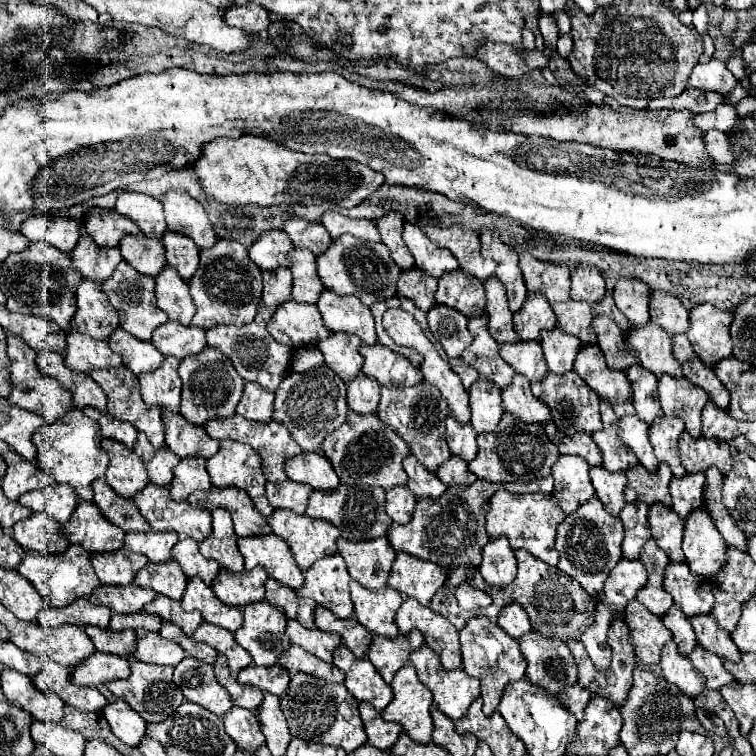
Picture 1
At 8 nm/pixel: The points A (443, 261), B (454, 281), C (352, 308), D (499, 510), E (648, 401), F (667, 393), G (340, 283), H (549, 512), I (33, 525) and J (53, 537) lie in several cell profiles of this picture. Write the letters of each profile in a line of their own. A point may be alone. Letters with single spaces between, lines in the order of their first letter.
A
B
C
D H
E
F
G
I J

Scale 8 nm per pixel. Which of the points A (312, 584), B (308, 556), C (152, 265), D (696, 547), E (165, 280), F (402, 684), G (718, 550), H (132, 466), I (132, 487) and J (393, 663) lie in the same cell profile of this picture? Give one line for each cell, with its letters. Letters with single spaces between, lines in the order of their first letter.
A
B
C
D G
E
F
H I
J

